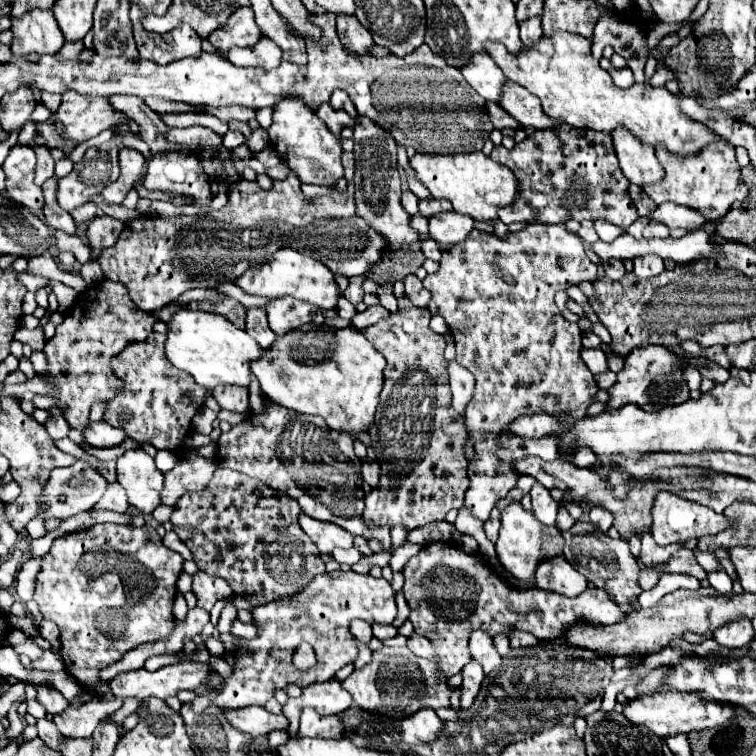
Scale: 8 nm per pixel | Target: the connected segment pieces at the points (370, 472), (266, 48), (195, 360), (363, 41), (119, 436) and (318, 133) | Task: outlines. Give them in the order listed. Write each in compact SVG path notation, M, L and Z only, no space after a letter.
M366 459L362 461L362 476L366 483L376 488L381 476L381 465L376 460Z
M263 36L255 46L229 48L227 60L235 66L261 66L269 70L269 68L277 68L277 64L281 62L281 48L273 44L273 40Z
M183 308L167 322L165 356L175 368L193 376L197 384L208 390L205 406L218 413L221 409L213 397L215 386L249 386L249 364L261 356L261 348L257 348L257 342L245 330L239 330L225 316Z
M339 14L337 16L337 34L341 36L341 42L345 42L345 48L349 48L357 56L367 54L365 48L373 46L371 32L355 16Z
M101 420L101 422L89 422L89 426L83 430L83 438L89 446L113 448L113 446L119 446L127 436L125 436L125 432L121 432Z
M287 96L285 100L279 100L273 106L273 114L277 116L277 122L273 122L267 130L271 144L285 158L287 166L293 172L297 172L305 184L329 186L343 176L343 166L341 166L343 150L339 138L325 128L321 118L311 108L307 108L301 98Z

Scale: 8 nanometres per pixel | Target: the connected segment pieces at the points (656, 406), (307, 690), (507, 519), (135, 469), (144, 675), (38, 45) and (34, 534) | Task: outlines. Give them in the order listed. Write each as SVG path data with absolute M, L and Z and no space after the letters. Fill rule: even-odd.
M661 346L633 350L629 356L625 356L623 370L617 372L615 384L607 390L609 402L605 410L615 410L625 404L637 404L647 412L655 412L665 406L685 402L689 398L689 388L683 382L683 368L675 368L673 362L675 362L675 356L671 352L665 352L665 348Z
M327 680L327 682L317 682L309 684L303 688L303 694L299 698L287 700L283 706L283 714L289 718L289 736L297 736L297 724L299 724L299 714L303 708L311 706L315 708L321 716L331 716L339 714L345 708L353 704L351 694L341 686L339 680Z
M511 502L503 508L501 530L497 538L497 558L519 580L529 580L535 574L537 560L547 560L549 556L561 556L561 530L557 526L541 524L535 514L523 510L519 502Z
M141 448L127 450L117 460L117 478L127 492L129 504L143 514L151 514L161 504L163 474L157 470L153 458Z
M179 662L179 664L163 666L155 672L141 668L141 670L117 674L109 682L109 688L111 694L121 700L127 698L145 700L151 694L163 700L167 696L175 696L179 690L195 690L207 680L209 680L209 664Z
M33 8L23 16L19 16L17 20L13 18L11 32L13 32L11 42L13 56L55 54L65 44L65 38L61 36L53 12L45 12L41 8Z
M42 516L34 517L26 526L27 535L34 539L45 536L48 533L45 528L46 521L47 518Z

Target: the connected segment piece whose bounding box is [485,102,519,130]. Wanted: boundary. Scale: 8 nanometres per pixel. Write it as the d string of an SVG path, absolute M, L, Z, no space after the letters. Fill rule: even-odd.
M485 102L485 110L493 122L493 126L497 130L503 130L503 128L519 128L517 120L513 120L497 102Z

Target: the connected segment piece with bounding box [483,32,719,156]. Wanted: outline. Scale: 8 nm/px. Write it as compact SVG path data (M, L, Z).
M555 32L551 36L541 36L541 40L531 46L531 50L523 48L519 54L509 54L505 48L499 48L495 42L485 42L483 50L493 58L493 62L505 72L505 76L531 94L535 94L541 100L541 106L545 114L553 120L565 122L573 128L593 128L593 130L603 130L611 132L617 126L625 126L631 134L635 134L639 140L657 146L665 144L673 154L687 156L693 152L699 152L705 144L717 140L719 136L705 128L699 122L693 122L679 110L677 98L667 90L667 88L653 88L651 84L633 84L631 88L623 90L613 84L613 78L599 66L599 60L593 58L591 54L591 44L583 36L573 36L571 32Z

